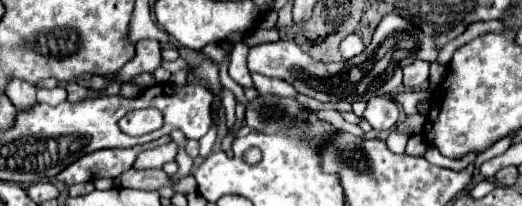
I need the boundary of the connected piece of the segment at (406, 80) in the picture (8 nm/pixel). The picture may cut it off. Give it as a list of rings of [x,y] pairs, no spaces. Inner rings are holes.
[[[423,60],[409,62],[403,68],[403,86],[409,90],[419,90],[429,78],[429,64]]]

